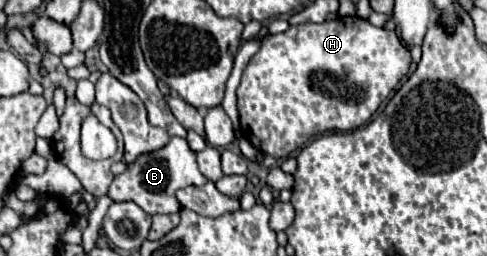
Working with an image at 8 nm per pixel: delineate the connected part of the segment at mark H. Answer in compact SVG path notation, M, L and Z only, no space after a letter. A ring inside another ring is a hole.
M359 16L335 18L323 24L307 22L291 26L283 34L265 38L259 52L243 70L243 78L237 88L241 134L259 152L283 160L317 134L329 130L361 128L399 84L399 80L409 72L409 66L409 48L403 46L397 34L385 28L377 28Z

